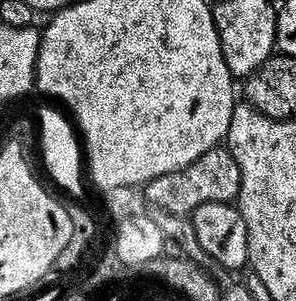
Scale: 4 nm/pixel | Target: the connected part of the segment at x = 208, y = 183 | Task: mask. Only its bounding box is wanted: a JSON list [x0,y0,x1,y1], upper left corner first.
[143,146,241,217]

